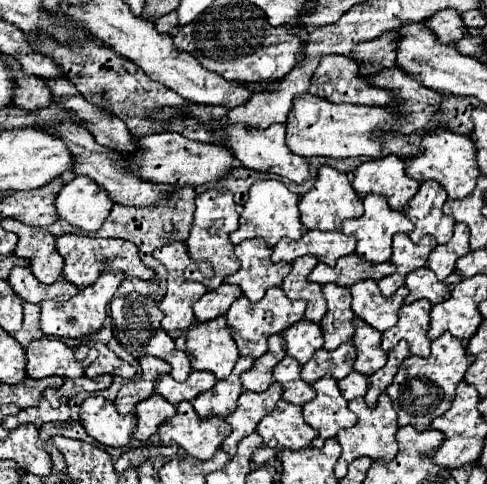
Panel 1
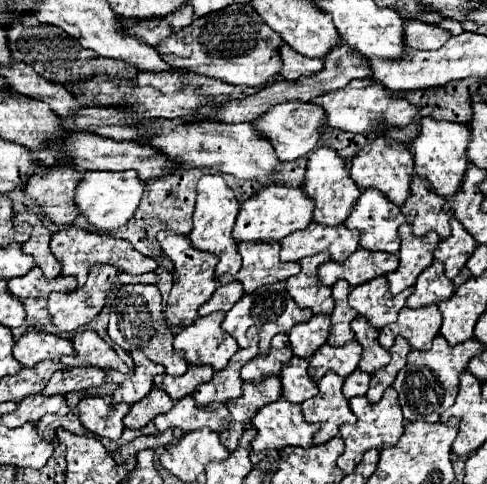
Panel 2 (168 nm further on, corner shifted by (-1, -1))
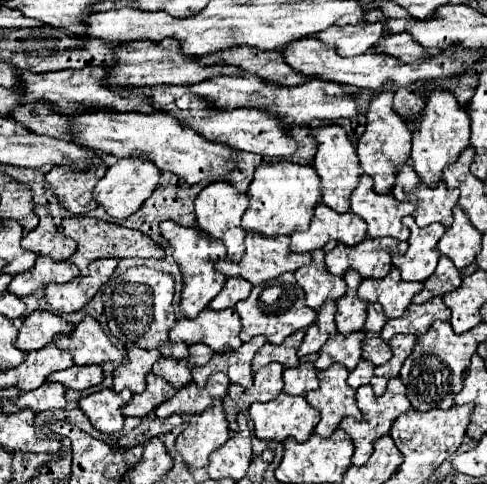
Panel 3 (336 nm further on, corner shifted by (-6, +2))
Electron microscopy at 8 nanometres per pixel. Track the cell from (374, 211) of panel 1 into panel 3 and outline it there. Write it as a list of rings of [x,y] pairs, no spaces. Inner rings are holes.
[[[361,175],[359,185],[351,193],[351,211],[359,215],[367,225],[369,237],[395,237],[407,241],[409,229],[401,219],[415,212],[416,206],[410,202],[395,201],[393,195],[377,195],[373,191],[373,181]]]

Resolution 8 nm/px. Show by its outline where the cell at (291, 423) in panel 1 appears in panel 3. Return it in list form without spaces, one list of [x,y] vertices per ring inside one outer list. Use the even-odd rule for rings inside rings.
[[[281,393],[267,403],[253,403],[249,407],[253,419],[253,433],[263,441],[285,441],[289,437],[307,441],[319,423],[319,413],[305,397]]]

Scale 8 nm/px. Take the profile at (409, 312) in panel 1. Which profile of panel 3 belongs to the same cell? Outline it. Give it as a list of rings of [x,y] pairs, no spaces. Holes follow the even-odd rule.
[[[431,297],[423,305],[411,303],[399,319],[391,319],[385,323],[385,327],[381,331],[381,339],[391,341],[391,337],[397,333],[411,333],[411,335],[419,337],[419,335],[427,333],[427,329],[435,321],[449,321],[449,315],[451,315],[451,311],[443,305],[441,297]]]

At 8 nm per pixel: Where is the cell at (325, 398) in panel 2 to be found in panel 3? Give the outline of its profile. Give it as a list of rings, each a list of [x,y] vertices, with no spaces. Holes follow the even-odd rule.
[[[335,363],[329,369],[319,371],[319,389],[305,395],[309,405],[321,413],[321,421],[315,427],[319,437],[331,437],[343,417],[361,417],[355,405],[355,391],[347,385],[347,375],[349,371]]]

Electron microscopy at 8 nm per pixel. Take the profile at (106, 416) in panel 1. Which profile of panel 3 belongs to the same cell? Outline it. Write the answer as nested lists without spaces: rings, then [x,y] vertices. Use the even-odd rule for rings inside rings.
[[[113,389],[95,391],[87,397],[83,397],[79,401],[79,405],[97,431],[111,435],[111,433],[119,433],[123,429],[123,421],[125,421],[123,413],[121,413],[123,399]]]

